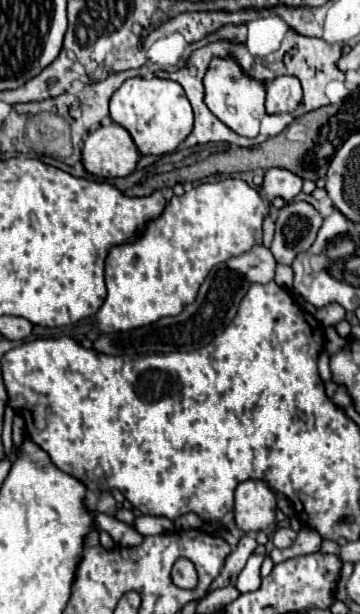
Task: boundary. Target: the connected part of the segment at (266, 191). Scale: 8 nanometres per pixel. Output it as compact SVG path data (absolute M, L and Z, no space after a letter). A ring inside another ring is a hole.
M272 168L266 172L264 186L260 190L262 198L272 200L276 196L284 198L286 202L294 200L302 192L302 178L294 172L288 172L284 168Z

